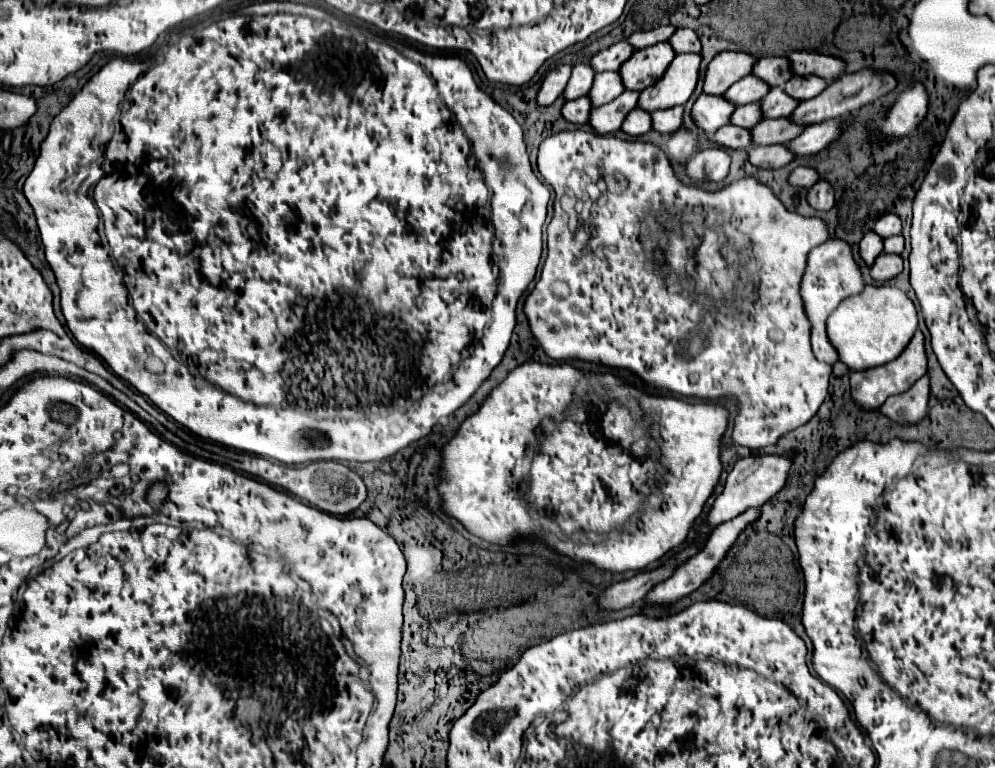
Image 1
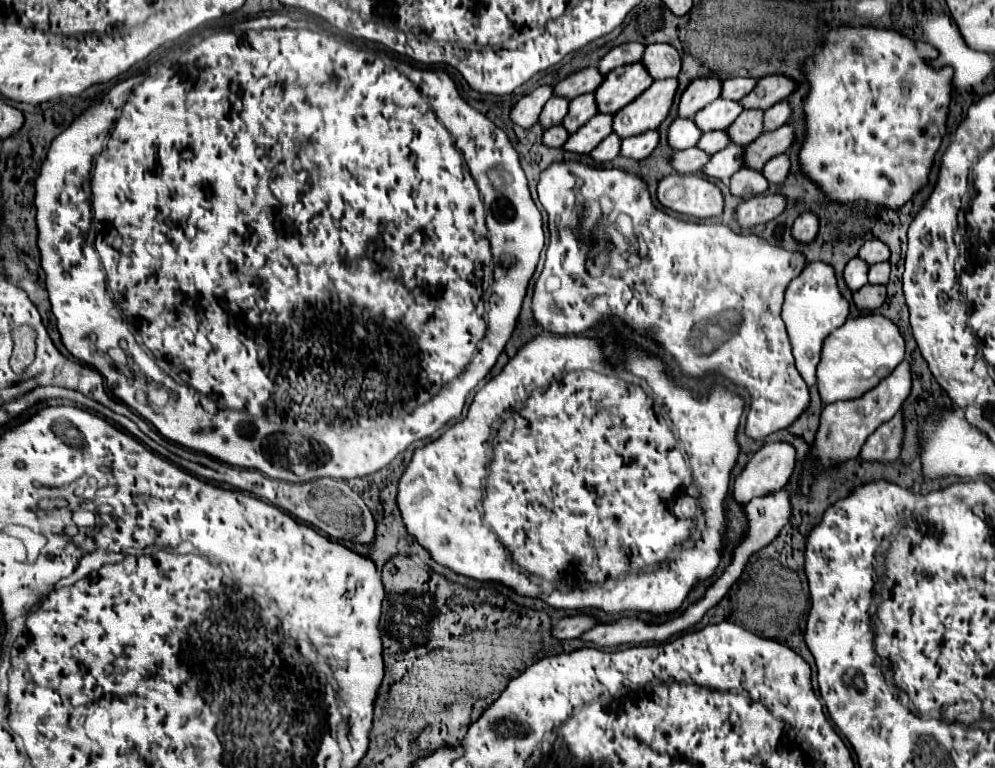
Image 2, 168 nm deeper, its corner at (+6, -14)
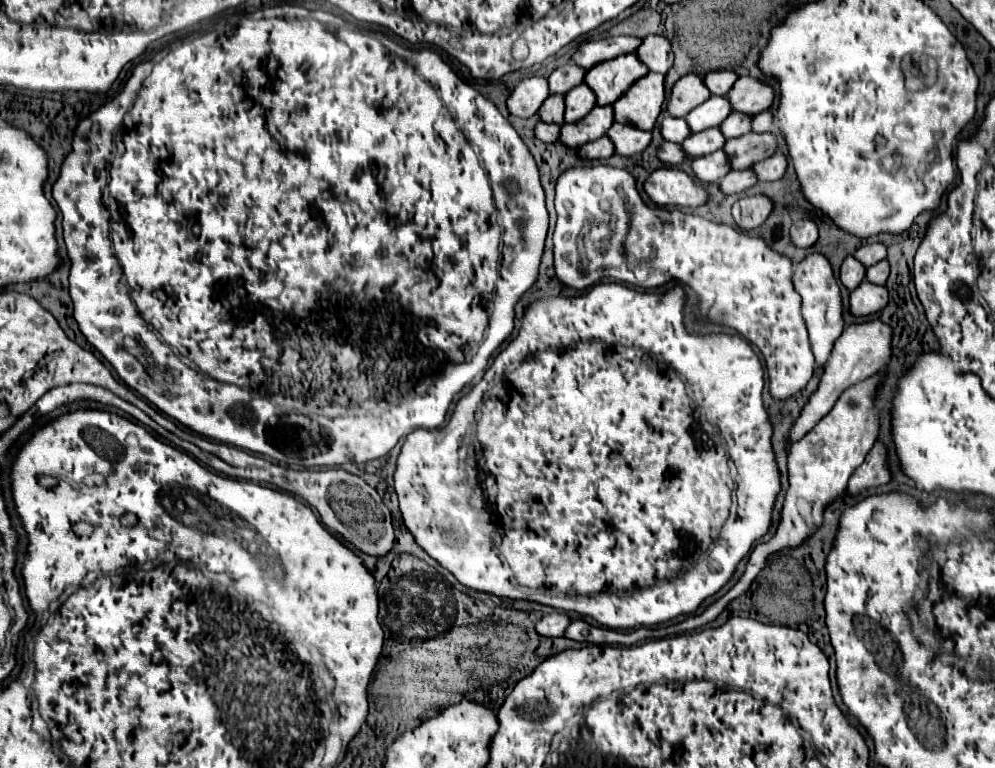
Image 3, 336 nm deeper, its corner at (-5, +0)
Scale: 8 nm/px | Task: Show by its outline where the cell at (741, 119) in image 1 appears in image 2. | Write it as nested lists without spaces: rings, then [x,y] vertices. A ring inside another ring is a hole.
[[[711,130],[711,132],[707,132],[701,140],[699,140],[699,148],[701,150],[705,150],[705,152],[709,152],[709,154],[715,154],[715,152],[719,152],[719,150],[723,150],[725,146],[729,146],[731,142],[729,142],[729,136],[727,136],[727,130]]]

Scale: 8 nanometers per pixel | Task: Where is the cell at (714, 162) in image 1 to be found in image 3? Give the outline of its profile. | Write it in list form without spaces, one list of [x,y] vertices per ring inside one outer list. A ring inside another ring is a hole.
[[[658,168],[644,182],[644,192],[656,206],[700,206],[706,202],[704,186],[676,168]]]

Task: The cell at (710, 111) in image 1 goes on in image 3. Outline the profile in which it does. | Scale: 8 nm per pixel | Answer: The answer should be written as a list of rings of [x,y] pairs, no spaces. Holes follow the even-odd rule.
[[[664,116],[660,124],[660,134],[664,140],[674,142],[674,144],[682,144],[682,140],[690,136],[688,124],[684,122],[684,118],[672,118],[672,116]]]

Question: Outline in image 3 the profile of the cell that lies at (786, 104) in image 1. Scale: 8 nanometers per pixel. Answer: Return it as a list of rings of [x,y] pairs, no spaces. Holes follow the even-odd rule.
[[[732,112],[732,114],[720,124],[720,132],[722,132],[726,138],[736,138],[736,136],[748,134],[748,132],[750,132],[750,120],[752,120],[752,116],[748,116],[748,114]]]

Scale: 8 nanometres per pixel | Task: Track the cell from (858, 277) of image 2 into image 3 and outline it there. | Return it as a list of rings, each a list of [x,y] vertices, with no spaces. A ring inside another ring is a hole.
[[[848,256],[840,266],[840,282],[846,290],[854,290],[864,280],[864,274],[866,274],[866,268],[852,256]]]

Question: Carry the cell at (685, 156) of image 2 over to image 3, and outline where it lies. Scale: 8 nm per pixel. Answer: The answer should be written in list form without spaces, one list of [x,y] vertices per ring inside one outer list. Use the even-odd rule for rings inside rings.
[[[662,142],[656,150],[656,156],[666,166],[676,166],[680,162],[686,162],[686,156],[684,156],[680,144],[672,144],[672,142]]]

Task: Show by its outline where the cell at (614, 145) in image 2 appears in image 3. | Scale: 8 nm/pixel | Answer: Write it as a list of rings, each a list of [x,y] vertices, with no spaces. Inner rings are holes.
[[[602,136],[596,142],[588,142],[588,144],[580,146],[576,150],[576,154],[582,160],[604,160],[604,158],[610,158],[614,154],[614,146],[612,146],[612,142],[606,136]]]

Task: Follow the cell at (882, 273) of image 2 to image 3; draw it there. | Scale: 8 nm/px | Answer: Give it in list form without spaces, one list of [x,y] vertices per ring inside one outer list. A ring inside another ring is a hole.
[[[882,260],[882,262],[878,262],[876,266],[872,266],[872,268],[866,270],[866,280],[872,282],[872,284],[880,284],[880,286],[884,286],[886,280],[888,280],[888,274],[890,274],[888,262]]]

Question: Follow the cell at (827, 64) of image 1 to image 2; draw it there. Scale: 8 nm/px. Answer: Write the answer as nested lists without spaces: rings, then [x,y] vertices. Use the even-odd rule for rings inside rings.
[[[765,76],[759,80],[757,88],[741,100],[743,108],[763,108],[767,110],[769,106],[781,102],[789,94],[797,90],[797,82],[789,76]]]

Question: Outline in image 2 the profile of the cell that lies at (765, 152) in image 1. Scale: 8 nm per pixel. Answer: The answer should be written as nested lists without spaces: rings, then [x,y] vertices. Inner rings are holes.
[[[741,168],[737,174],[731,176],[729,180],[729,190],[733,196],[741,196],[741,198],[751,198],[751,196],[759,196],[769,188],[767,178],[763,176],[761,170],[753,170],[753,168]]]

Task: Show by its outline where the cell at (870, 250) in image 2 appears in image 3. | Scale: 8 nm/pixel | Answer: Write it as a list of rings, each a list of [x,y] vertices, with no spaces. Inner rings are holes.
[[[880,242],[878,244],[866,244],[854,252],[854,258],[860,260],[860,264],[864,264],[866,268],[870,268],[870,266],[874,266],[886,258],[886,246]]]

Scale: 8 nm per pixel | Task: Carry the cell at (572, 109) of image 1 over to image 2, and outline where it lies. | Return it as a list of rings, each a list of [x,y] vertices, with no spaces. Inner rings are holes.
[[[557,124],[557,126],[551,126],[545,130],[543,134],[543,144],[545,146],[563,146],[569,138],[569,132],[565,130],[563,124]]]

